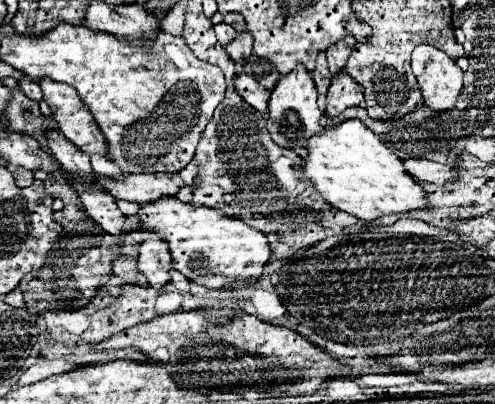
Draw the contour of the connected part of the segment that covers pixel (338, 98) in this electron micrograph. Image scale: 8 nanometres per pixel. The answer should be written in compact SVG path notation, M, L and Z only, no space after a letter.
M347 72L333 76L327 92L327 116L339 116L349 106L359 106L363 102L363 88L353 82Z

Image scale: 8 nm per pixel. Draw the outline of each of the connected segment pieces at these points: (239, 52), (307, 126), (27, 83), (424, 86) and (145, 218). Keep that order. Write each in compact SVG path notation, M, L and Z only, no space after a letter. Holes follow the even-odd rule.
M249 30L237 32L237 36L227 44L227 54L231 56L231 60L235 62L247 62L247 58L251 58L251 48L253 48L253 38Z
M295 66L295 70L291 70L289 74L281 76L275 90L271 92L271 100L269 100L269 120L267 120L267 130L271 134L271 138L275 138L275 142L283 148L305 148L307 140L321 132L321 118L323 112L317 106L317 90L315 90L315 82L309 76L309 70L303 66Z
M23 76L21 80L19 80L19 88L25 92L25 96L29 96L31 100L41 100L43 96L41 96L41 88L39 88L39 84L33 80L33 78L27 78L27 76Z
M431 44L415 46L411 66L425 104L431 110L449 110L463 88L463 70L445 52Z
M159 198L159 202L141 206L139 222L141 222L141 232L157 234L169 244L175 270L179 270L189 280L207 288L239 286L239 284L233 284L235 280L241 284L247 282L251 276L249 264L253 262L253 250L259 252L259 276L263 274L263 264L271 256L271 250L263 232L249 228L241 220L227 218L213 208L183 204L177 198ZM237 242L239 242L239 250L237 250Z

